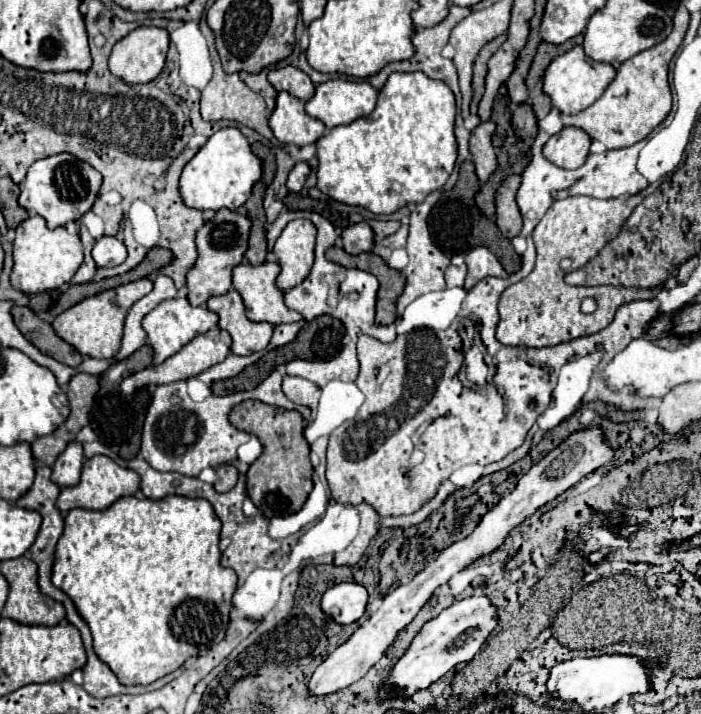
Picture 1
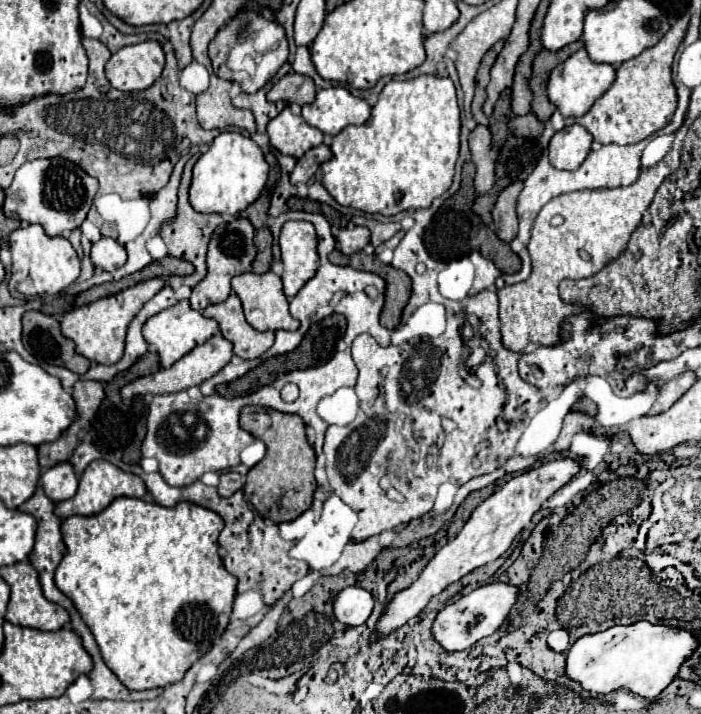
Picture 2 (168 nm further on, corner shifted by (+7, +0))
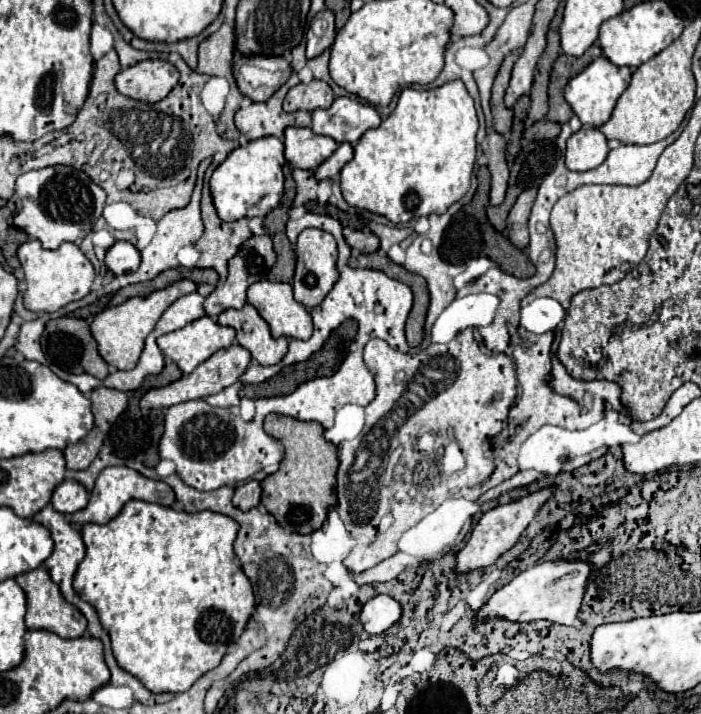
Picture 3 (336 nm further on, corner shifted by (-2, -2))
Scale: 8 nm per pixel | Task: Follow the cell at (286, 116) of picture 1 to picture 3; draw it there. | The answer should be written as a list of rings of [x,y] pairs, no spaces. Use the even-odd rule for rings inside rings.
[[[288,126],[284,130],[284,146],[286,146],[286,160],[304,170],[314,170],[322,160],[326,160],[338,144],[328,136],[314,134],[310,128],[296,128]]]

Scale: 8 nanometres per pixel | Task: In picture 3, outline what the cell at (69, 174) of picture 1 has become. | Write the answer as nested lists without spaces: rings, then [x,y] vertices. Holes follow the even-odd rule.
[[[46,166],[30,170],[16,180],[16,214],[14,226],[24,230],[30,238],[38,238],[44,248],[58,248],[62,242],[80,242],[92,232],[102,214],[106,200],[100,188],[88,174],[72,166]]]

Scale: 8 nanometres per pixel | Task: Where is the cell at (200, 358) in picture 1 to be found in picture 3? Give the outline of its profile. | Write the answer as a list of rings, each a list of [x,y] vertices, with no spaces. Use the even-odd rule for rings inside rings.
[[[232,344],[228,348],[222,348],[218,352],[214,352],[206,362],[202,362],[194,372],[184,374],[180,380],[170,382],[162,388],[152,388],[148,390],[142,398],[140,398],[140,406],[142,408],[168,408],[172,404],[180,404],[186,400],[194,400],[194,398],[206,398],[210,394],[216,394],[220,390],[224,390],[226,386],[234,384],[234,380],[238,380],[242,376],[242,372],[248,368],[252,356],[246,348],[242,348],[240,344]]]

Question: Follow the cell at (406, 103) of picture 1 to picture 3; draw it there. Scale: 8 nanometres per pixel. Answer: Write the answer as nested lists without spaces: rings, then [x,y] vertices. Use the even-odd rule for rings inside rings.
[[[452,80],[432,90],[402,88],[392,114],[382,120],[378,128],[366,130],[354,144],[354,158],[340,172],[344,200],[354,208],[386,216],[394,224],[406,224],[410,218],[418,216],[444,214],[470,188],[472,166],[476,160],[476,130],[478,118],[474,100],[466,92],[462,80]]]

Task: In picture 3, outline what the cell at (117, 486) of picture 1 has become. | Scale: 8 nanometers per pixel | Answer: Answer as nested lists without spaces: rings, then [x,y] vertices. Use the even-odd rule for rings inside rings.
[[[108,466],[98,474],[94,490],[92,490],[90,500],[88,500],[88,506],[72,514],[72,524],[74,526],[82,526],[82,524],[88,524],[88,522],[106,524],[122,510],[122,506],[128,500],[134,500],[134,498],[144,500],[144,502],[156,502],[156,504],[162,504],[162,506],[170,506],[176,500],[172,488],[168,484],[164,484],[162,480],[150,480],[150,478],[142,476],[140,472],[136,472],[132,468],[126,468],[126,466]]]

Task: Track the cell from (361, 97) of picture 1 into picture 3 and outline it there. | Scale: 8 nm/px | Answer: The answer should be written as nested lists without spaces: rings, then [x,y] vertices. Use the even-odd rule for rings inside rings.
[[[346,96],[336,98],[326,110],[318,108],[312,112],[312,130],[336,142],[356,144],[366,130],[378,128],[378,124],[380,116],[374,106]]]

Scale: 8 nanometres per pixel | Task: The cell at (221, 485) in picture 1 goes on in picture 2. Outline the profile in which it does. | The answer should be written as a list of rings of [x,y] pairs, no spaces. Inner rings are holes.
[[[225,472],[225,474],[221,474],[221,484],[217,488],[219,488],[219,494],[223,498],[229,498],[237,490],[241,490],[243,486],[245,486],[245,478],[241,474],[237,474],[237,472]]]

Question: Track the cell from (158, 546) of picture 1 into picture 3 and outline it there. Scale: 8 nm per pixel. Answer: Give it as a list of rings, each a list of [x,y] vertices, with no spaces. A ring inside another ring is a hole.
[[[144,500],[126,502],[122,512],[116,518],[112,518],[108,524],[84,524],[82,526],[82,540],[86,544],[86,556],[76,570],[74,590],[84,602],[94,606],[94,610],[98,612],[104,630],[110,634],[112,652],[114,652],[114,658],[118,660],[118,666],[122,670],[130,672],[132,676],[136,676],[150,692],[174,692],[174,694],[186,692],[202,674],[206,674],[208,670],[212,670],[220,664],[228,644],[234,640],[236,634],[242,634],[248,618],[252,616],[252,610],[254,610],[252,584],[246,578],[246,574],[242,572],[242,568],[234,562],[232,542],[236,538],[236,532],[238,532],[238,524],[224,514],[216,514],[216,512],[208,512],[208,510],[188,514],[184,510],[174,510],[174,508],[150,504]]]

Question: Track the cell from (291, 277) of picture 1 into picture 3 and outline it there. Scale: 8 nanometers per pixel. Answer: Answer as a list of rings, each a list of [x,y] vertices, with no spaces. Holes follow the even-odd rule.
[[[306,228],[300,232],[300,236],[296,240],[296,272],[292,278],[294,298],[300,304],[314,308],[316,304],[320,304],[324,300],[326,292],[330,292],[334,282],[338,280],[336,256],[338,256],[338,250],[336,250],[336,240],[332,234],[318,230],[318,228]]]

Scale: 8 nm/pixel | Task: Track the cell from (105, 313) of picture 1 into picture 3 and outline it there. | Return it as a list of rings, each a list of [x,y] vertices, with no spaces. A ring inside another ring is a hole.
[[[178,280],[162,290],[156,290],[148,296],[136,296],[136,298],[128,298],[126,302],[106,308],[102,310],[92,322],[90,322],[90,332],[94,336],[94,340],[98,342],[98,354],[116,370],[130,370],[134,368],[134,364],[140,358],[140,352],[144,348],[144,340],[150,334],[150,330],[154,328],[154,324],[158,322],[158,316],[162,316],[162,312],[178,298],[190,292],[196,292],[196,284],[192,280]]]

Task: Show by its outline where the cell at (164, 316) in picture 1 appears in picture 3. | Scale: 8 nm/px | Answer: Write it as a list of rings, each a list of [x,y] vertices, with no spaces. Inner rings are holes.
[[[202,316],[184,328],[162,334],[158,338],[158,346],[162,354],[172,358],[184,374],[190,374],[216,350],[230,346],[234,342],[234,334],[234,328],[220,326],[210,316]]]

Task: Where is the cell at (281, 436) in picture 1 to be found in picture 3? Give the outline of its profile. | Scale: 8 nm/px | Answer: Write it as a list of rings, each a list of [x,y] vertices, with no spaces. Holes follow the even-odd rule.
[[[268,414],[264,418],[264,430],[268,436],[278,438],[284,446],[284,458],[280,468],[266,476],[262,486],[260,504],[276,518],[276,522],[288,530],[298,534],[310,534],[322,526],[330,506],[336,504],[334,484],[336,484],[336,468],[338,456],[336,448],[324,440],[324,428],[318,422],[302,422],[282,414]]]

